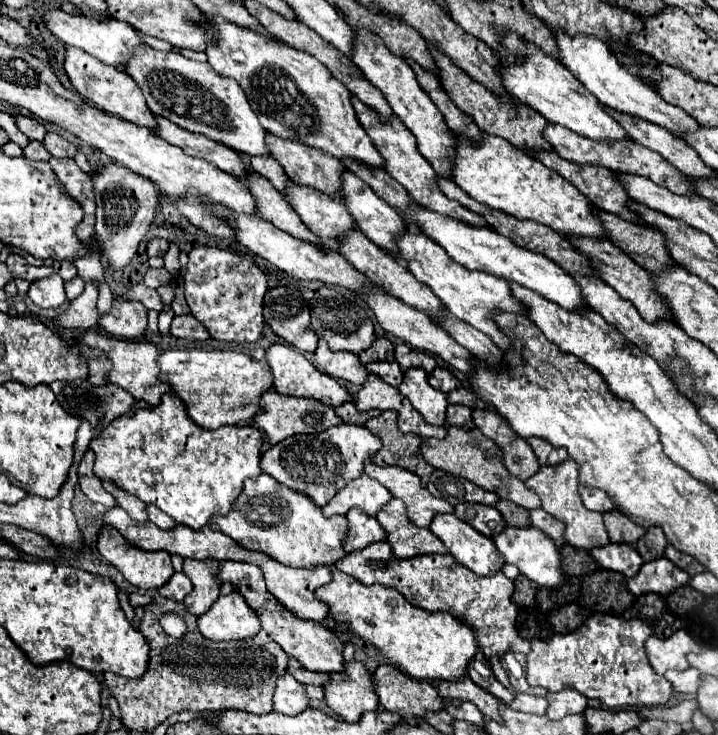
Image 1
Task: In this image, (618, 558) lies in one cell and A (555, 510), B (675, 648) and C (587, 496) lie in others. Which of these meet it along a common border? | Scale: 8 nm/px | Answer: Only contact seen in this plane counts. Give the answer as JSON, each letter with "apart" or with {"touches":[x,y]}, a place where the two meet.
{"A":{"touches":[598,546]},"B":"apart","C":"apart"}

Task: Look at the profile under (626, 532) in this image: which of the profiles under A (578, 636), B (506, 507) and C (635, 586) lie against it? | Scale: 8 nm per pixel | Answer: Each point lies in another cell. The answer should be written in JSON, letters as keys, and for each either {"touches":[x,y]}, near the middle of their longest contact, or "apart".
{"A":"apart","B":"apart","C":"apart"}

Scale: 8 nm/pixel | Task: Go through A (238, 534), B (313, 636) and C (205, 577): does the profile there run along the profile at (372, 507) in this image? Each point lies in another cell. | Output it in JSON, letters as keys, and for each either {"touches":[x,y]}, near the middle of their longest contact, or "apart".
{"A":{"touches":[331,515]},"B":"apart","C":"apart"}

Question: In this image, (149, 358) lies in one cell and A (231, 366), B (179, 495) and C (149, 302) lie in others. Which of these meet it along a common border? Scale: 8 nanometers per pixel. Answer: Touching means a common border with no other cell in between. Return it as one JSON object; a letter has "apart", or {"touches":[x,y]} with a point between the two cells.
{"A":{"touches":[158,374]},"B":{"touches":[150,404]},"C":"apart"}

